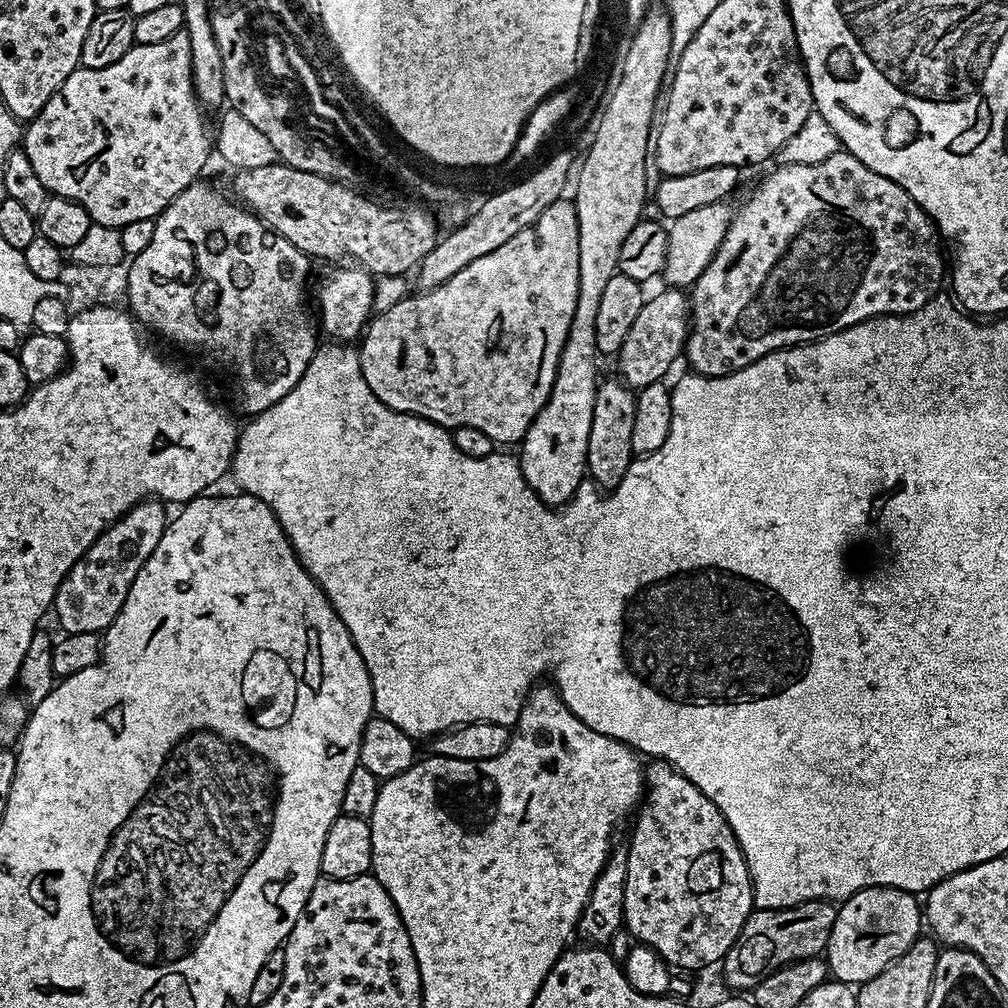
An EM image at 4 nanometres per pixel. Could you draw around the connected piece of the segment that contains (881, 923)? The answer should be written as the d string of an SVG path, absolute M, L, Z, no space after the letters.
M863 888L858 890L836 909L834 930L830 930L826 949L831 979L853 986L870 982L870 978L882 974L882 970L886 970L886 966L890 966L898 958L902 958L902 954L906 954L906 950L910 950L910 946L915 940L921 939L920 924L922 928L922 904L913 893L904 892L900 888Z

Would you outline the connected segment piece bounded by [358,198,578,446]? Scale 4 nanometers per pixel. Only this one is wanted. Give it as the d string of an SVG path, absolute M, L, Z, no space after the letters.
M561 198L545 212L537 218L531 226L526 230L522 230L518 234L514 234L514 238L510 238L510 242L506 242L503 246L498 246L498 250L494 250L494 254L486 254L483 258L477 258L475 262L470 262L470 266L466 266L462 270L458 270L458 274L454 274L454 278L450 278L446 282L442 282L442 286L437 288L430 288L427 290L420 290L417 296L408 296L405 300L400 300L397 304L389 306L385 312L377 311L375 315L369 319L363 333L362 339L358 344L358 351L360 354L360 365L362 366L362 374L366 378L366 386L370 386L370 390L374 390L374 394L386 406L390 406L399 412L409 412L415 416L426 418L430 422L440 424L443 428L449 430L457 430L456 428L473 428L476 432L481 432L484 436L489 436L492 440L497 440L497 445L500 446L516 446L524 439L526 430L530 430L530 422L534 422L534 418L538 418L538 410L542 410L542 406L546 406L546 402L550 398L550 390L554 386L554 378L558 374L558 362L562 354L562 346L566 342L566 334L570 330L570 322L574 318L574 306L578 302L578 214L576 213L575 203L571 199Z

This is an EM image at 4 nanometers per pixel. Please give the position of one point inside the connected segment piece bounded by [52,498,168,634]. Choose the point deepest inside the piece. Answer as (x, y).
(89, 598)

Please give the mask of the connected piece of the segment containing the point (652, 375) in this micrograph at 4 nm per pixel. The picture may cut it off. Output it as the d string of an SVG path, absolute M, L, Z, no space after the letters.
M665 287L663 291L645 299L642 311L634 318L634 326L630 326L630 334L626 334L626 342L622 342L618 353L619 379L633 390L661 383L664 375L675 366L676 359L684 356L690 327L690 300L679 288Z

